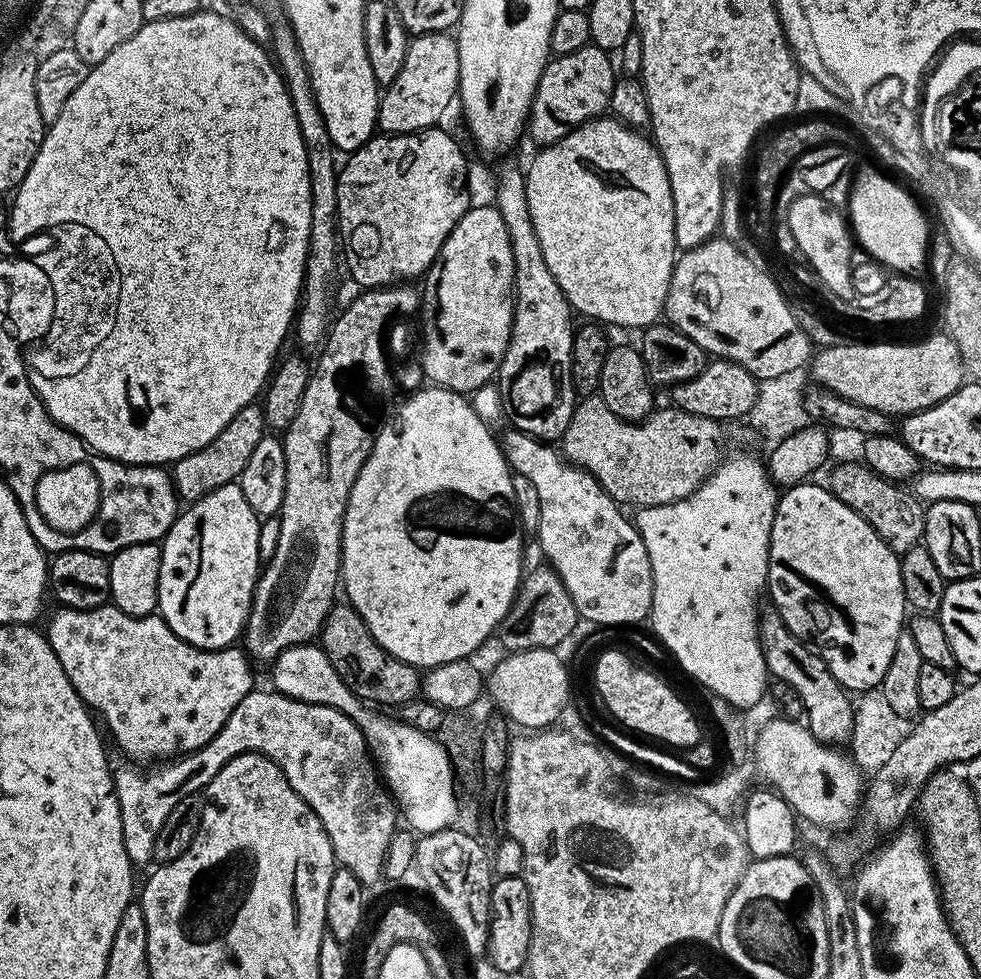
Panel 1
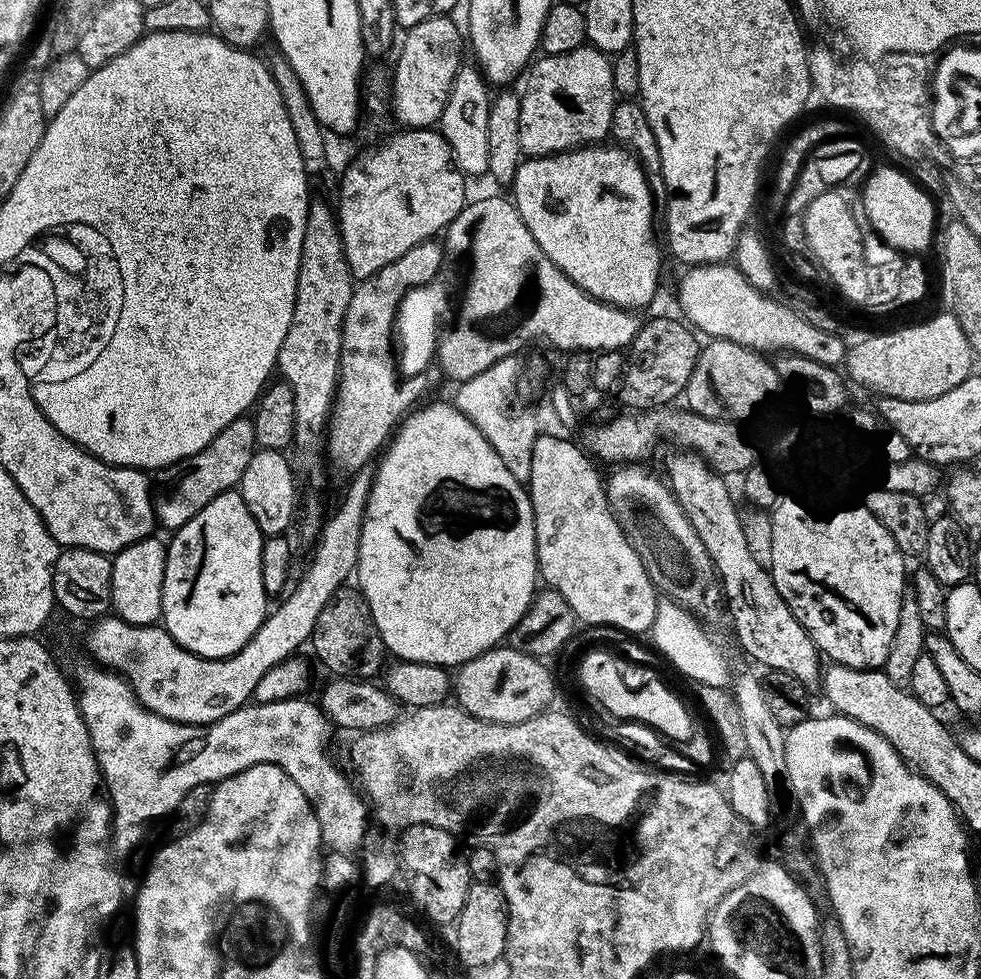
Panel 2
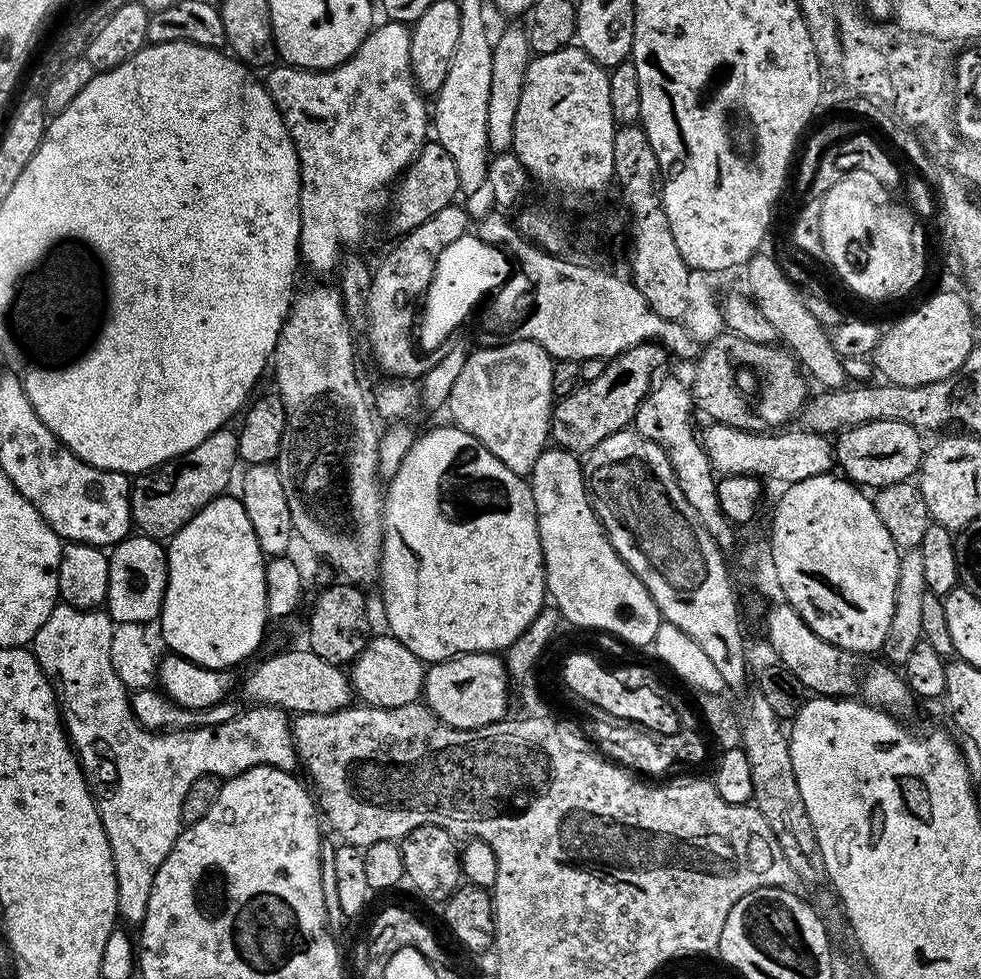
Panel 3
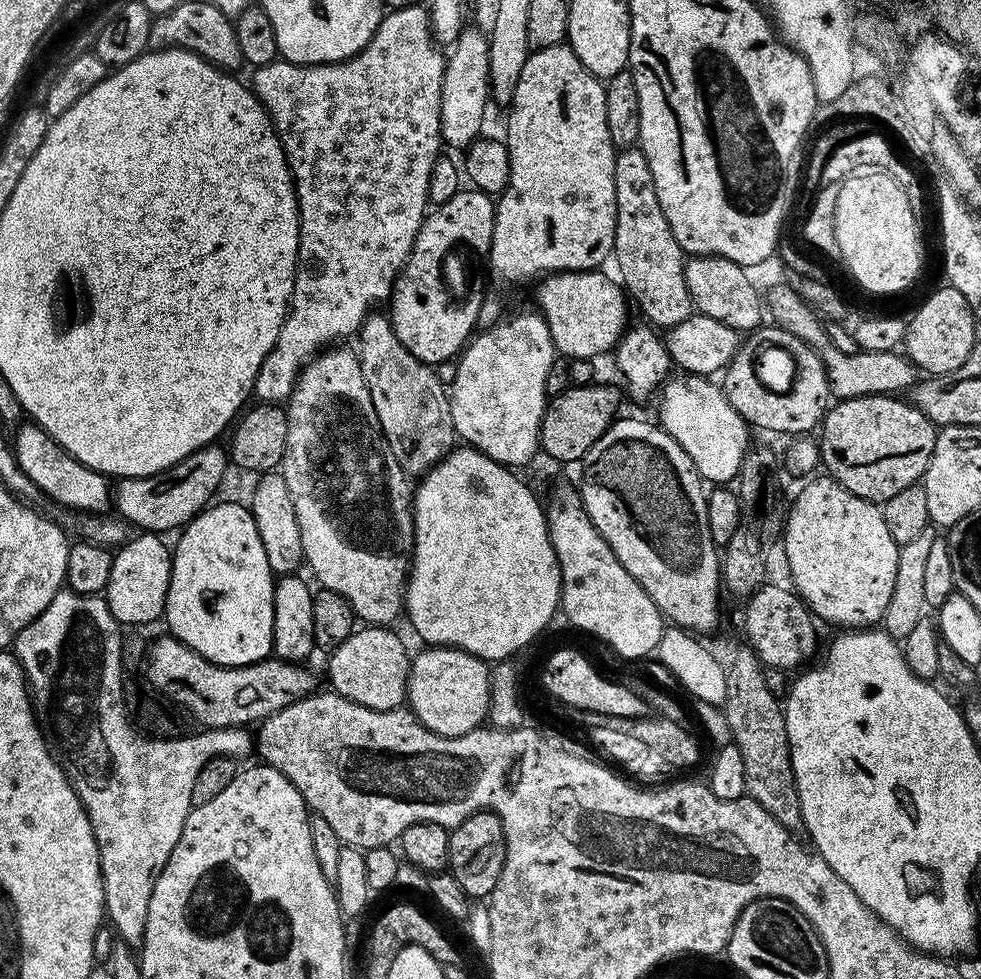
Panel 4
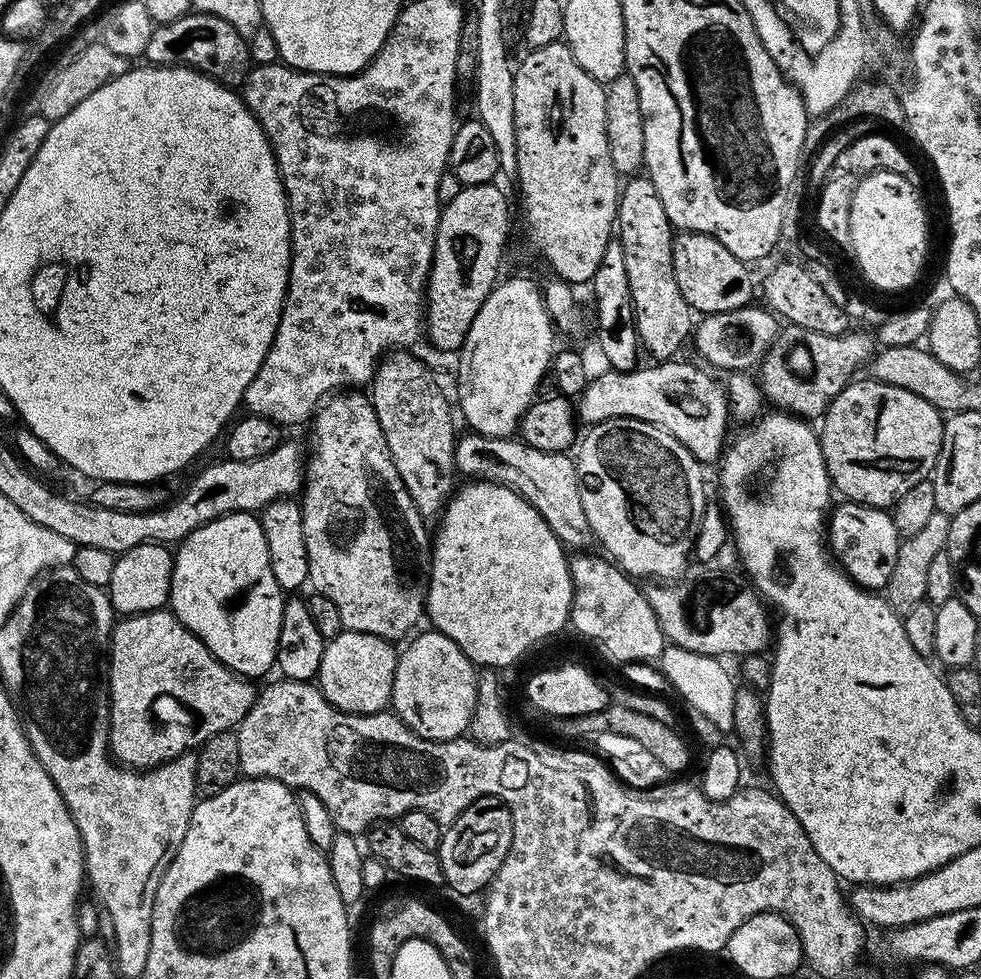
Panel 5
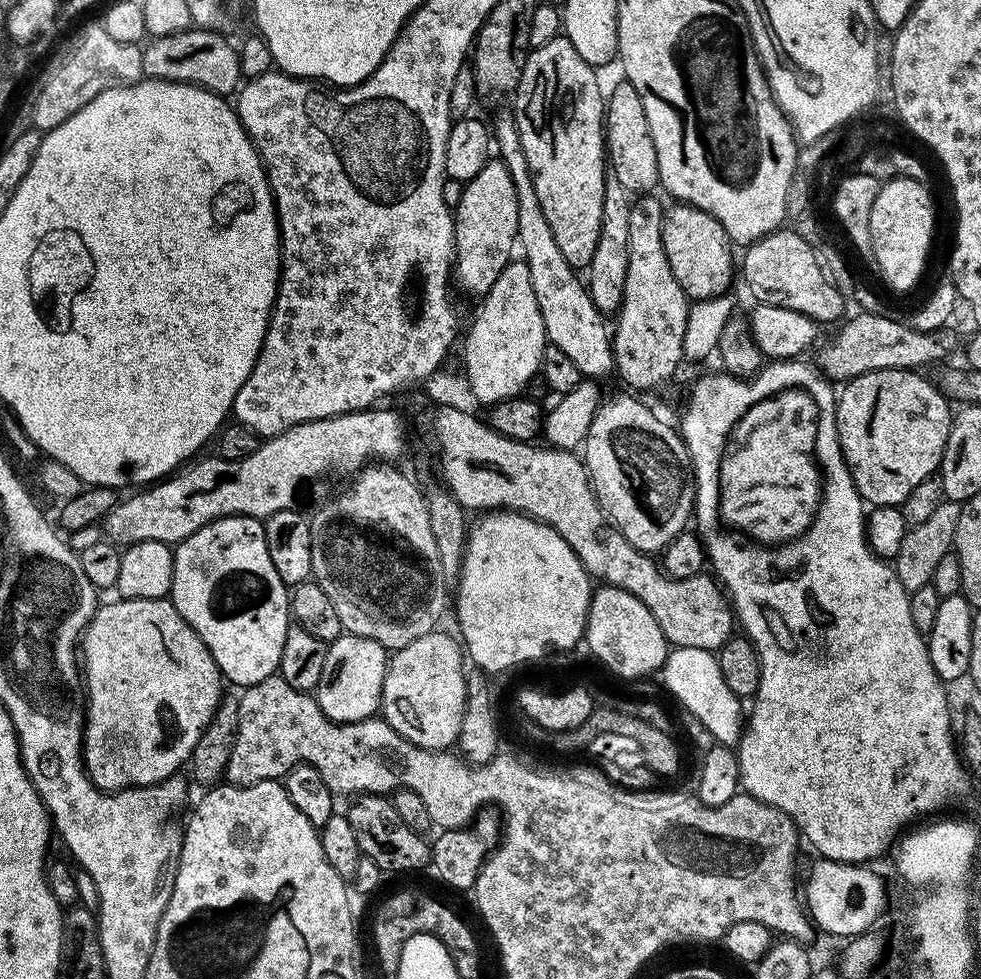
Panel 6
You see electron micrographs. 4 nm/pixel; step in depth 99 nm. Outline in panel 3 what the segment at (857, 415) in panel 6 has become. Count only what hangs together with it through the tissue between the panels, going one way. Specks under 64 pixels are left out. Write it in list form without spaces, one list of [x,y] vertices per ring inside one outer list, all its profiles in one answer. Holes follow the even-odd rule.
[[[866,422],[835,437],[834,460],[853,484],[868,490],[885,488],[894,482],[912,480],[919,473],[926,451],[926,444],[920,440],[921,432],[906,422]]]

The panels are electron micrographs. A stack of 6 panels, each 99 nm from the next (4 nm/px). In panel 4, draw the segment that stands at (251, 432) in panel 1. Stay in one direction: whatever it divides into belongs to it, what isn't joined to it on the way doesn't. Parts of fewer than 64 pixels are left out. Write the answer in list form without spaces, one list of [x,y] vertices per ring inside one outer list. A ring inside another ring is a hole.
[[[215,443],[194,450],[174,466],[153,476],[126,476],[114,484],[114,508],[133,529],[144,534],[175,533],[213,503],[216,491],[230,469],[230,457]]]

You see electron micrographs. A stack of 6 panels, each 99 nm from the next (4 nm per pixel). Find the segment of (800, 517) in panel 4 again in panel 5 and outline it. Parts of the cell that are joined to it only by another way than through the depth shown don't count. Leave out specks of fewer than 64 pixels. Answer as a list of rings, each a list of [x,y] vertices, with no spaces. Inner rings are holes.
[[[851,502],[838,504],[831,509],[826,520],[826,544],[831,555],[861,588],[887,589],[902,539],[891,515],[883,508],[868,508],[865,504]]]

